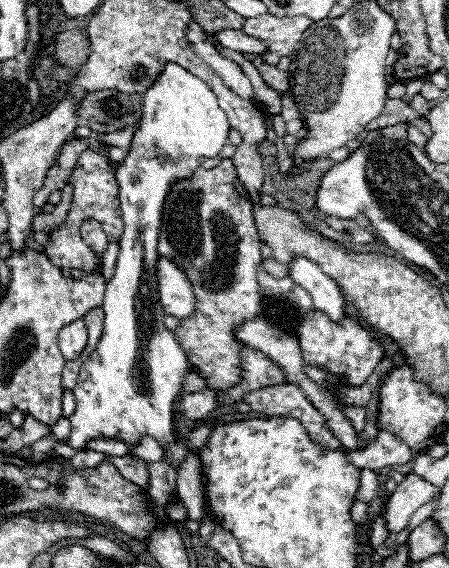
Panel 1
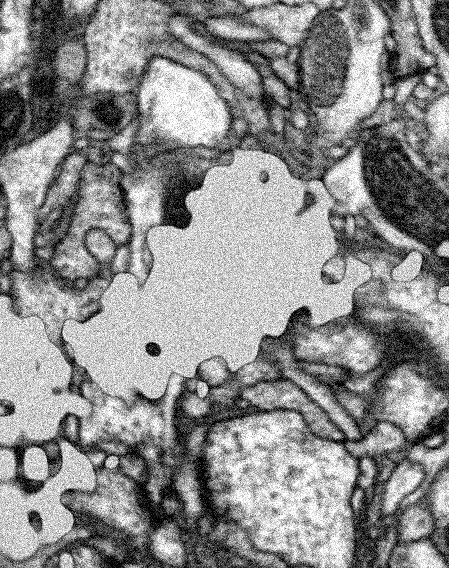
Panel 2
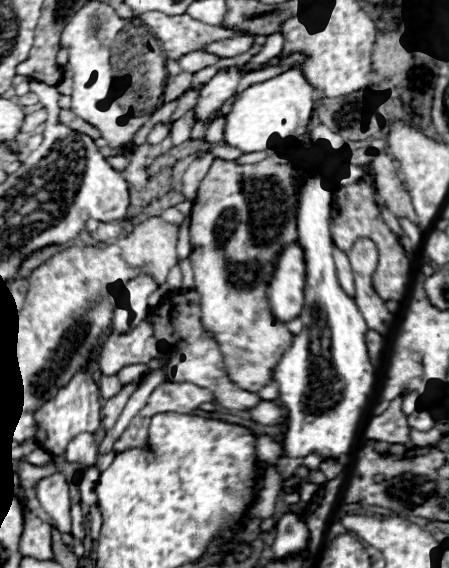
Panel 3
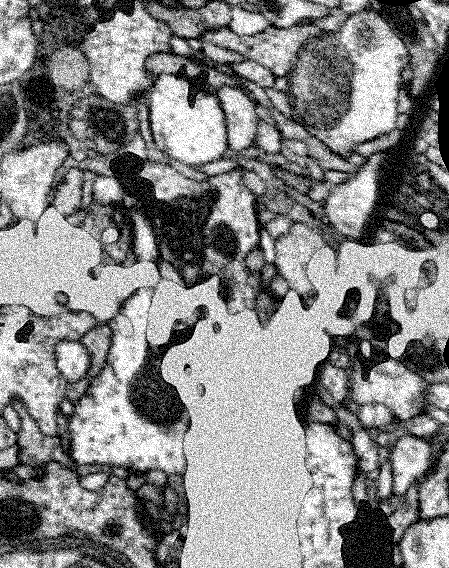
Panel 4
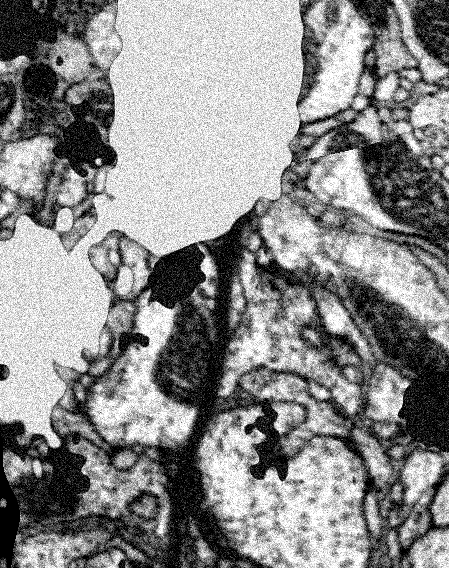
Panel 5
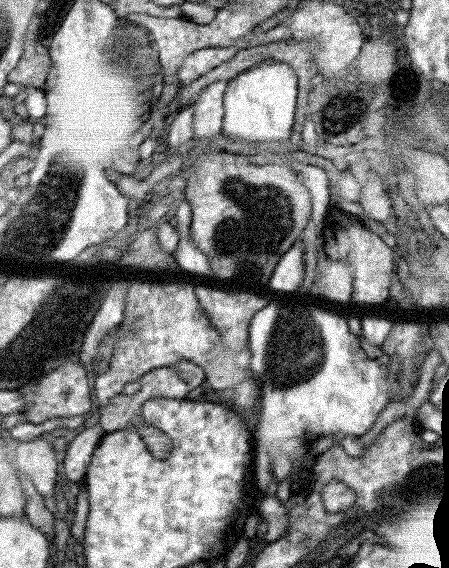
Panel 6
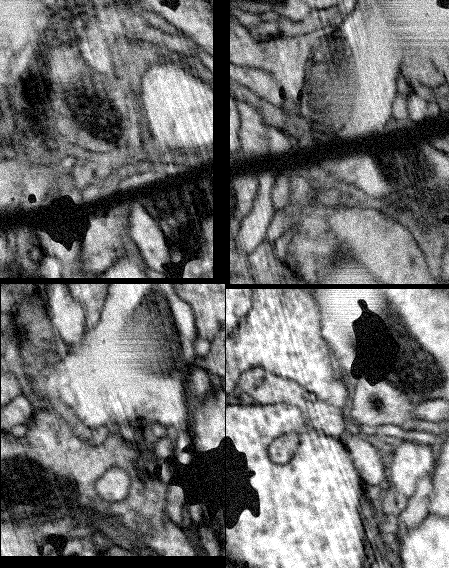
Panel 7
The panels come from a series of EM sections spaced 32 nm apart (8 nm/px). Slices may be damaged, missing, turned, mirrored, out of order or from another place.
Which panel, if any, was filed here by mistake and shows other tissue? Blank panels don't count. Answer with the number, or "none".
none

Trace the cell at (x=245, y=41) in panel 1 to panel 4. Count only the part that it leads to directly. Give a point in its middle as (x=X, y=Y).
(x=216, y=53)

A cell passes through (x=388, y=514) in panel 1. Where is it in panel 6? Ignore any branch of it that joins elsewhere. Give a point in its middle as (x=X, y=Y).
(x=33, y=460)

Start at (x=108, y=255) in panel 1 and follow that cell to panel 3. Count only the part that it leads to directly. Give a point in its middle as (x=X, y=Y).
(x=343, y=272)

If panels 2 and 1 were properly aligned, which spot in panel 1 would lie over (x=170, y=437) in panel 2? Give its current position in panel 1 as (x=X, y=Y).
(x=171, y=440)

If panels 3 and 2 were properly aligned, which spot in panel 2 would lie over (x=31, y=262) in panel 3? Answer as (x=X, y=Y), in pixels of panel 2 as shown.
(x=437, y=267)

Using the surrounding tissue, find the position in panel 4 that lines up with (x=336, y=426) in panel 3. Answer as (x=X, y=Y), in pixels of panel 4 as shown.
(x=136, y=431)

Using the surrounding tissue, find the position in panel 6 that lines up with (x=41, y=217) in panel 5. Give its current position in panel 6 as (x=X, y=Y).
(x=409, y=233)

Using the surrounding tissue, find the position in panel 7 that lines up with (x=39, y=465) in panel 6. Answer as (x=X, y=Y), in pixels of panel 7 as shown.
(x=409, y=469)

